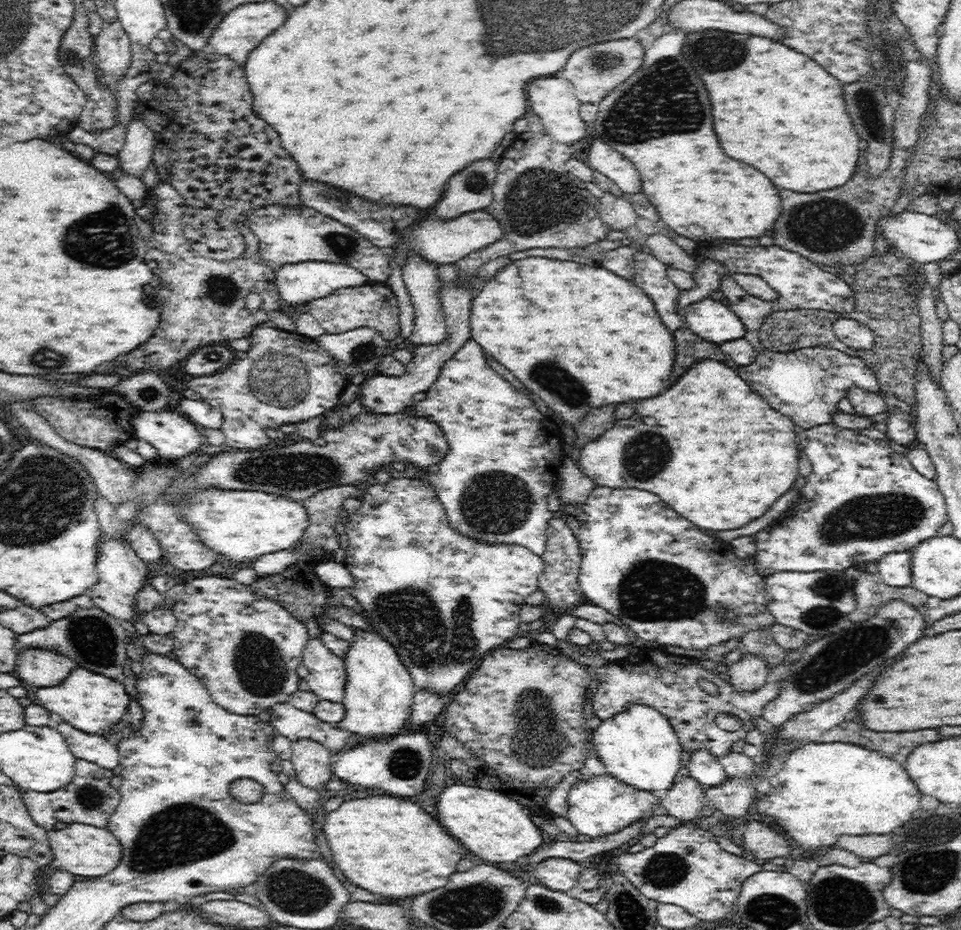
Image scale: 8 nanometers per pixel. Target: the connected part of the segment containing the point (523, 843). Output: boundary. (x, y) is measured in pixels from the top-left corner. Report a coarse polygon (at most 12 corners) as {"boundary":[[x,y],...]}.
{"boundary":[[452,784],[440,824],[490,863],[514,862],[542,834],[496,789]]}

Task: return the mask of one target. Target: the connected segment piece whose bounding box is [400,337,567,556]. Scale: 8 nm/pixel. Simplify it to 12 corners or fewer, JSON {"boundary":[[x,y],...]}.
{"boundary":[[470,337],[412,413],[450,452],[404,464],[450,525],[542,556],[561,423]]}

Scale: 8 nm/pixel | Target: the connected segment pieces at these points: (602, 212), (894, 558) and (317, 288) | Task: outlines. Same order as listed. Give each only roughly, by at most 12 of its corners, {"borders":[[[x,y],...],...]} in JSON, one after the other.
{"borders":[[[604,193],[601,220],[625,231],[639,219],[628,195]],[[911,551],[877,561],[888,586],[911,584]],[[330,261],[284,264],[275,270],[290,305],[368,282],[357,268]]]}

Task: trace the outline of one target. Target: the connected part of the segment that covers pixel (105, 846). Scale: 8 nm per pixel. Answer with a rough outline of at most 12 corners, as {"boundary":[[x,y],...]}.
{"boundary":[[108,828],[48,830],[51,871],[101,877],[122,858]]}

